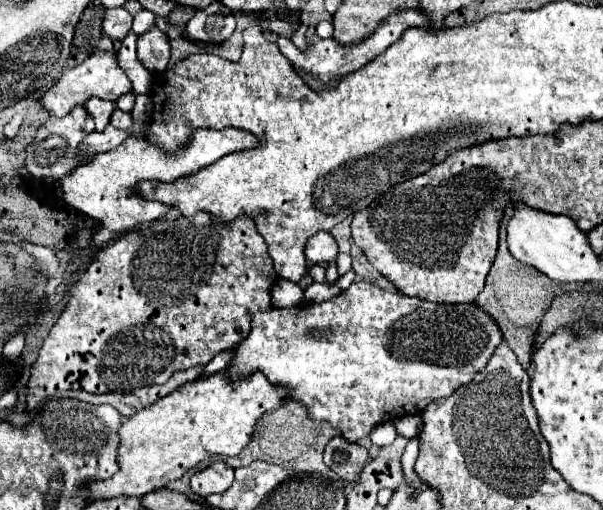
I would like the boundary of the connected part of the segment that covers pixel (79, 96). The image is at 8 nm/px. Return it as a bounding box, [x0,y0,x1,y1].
[40,51,132,117]

